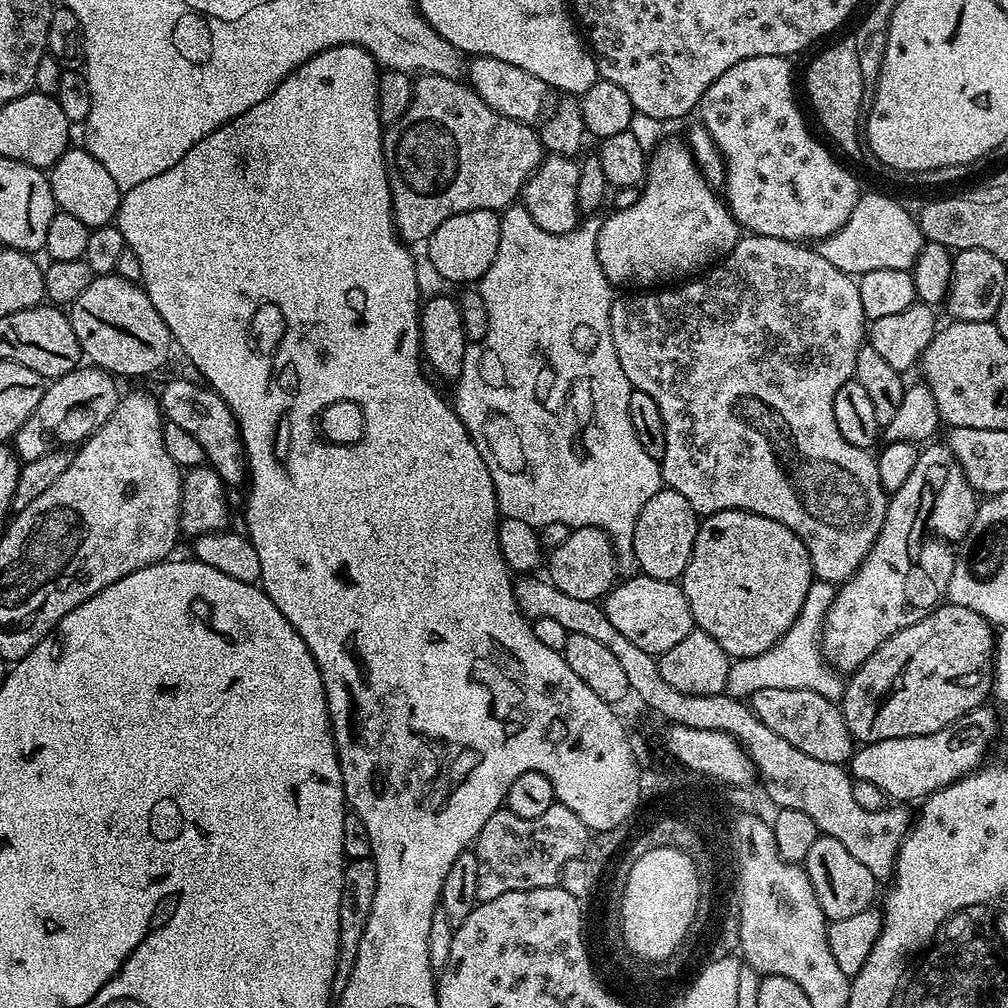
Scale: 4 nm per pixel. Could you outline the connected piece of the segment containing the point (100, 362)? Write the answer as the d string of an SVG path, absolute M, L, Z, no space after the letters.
M109 274L96 276L83 294L70 306L70 319L80 351L93 365L111 372L113 377L148 376L168 360L174 341L162 314L154 310L154 302L139 283Z

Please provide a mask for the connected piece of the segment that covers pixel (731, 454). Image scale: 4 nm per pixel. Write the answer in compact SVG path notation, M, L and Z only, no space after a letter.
M744 234L741 235L739 242L732 247L731 252L727 256L723 257L711 270L705 271L699 278L689 279L679 286L664 286L659 290L636 290L628 295L632 296L617 295L613 299L612 309L610 310L610 338L614 338L614 350L618 354L618 362L626 374L626 378L632 383L633 389L637 392L650 394L650 398L654 398L654 402L658 402L658 410L662 410L662 422L666 430L666 454L662 461L663 483L667 487L674 489L678 494L682 494L682 498L686 498L686 502L690 502L690 506L695 510L697 517L700 518L712 516L722 510L737 508L743 512L757 512L766 518L774 518L778 522L782 522L782 526L794 530L794 534L798 534L798 538L802 538L802 542L810 554L810 562L812 563L815 579L828 580L837 586L843 584L845 580L849 580L860 569L860 564L870 554L870 550L874 546L884 525L890 499L889 493L884 489L880 481L880 468L876 464L876 456L867 448L850 446L850 442L846 442L846 438L842 438L842 434L838 430L838 422L834 422L834 398L836 397L837 385L835 383L824 384L824 372L855 373L858 350L866 342L866 321L864 319L864 311L862 310L862 298L858 298L857 281L842 270L838 270L838 266L833 266L831 262L826 262L826 258L822 258L822 254L818 254L815 247L805 246L803 243L794 240Z

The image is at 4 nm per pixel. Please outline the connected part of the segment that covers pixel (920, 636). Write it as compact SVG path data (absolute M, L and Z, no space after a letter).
M941 603L926 618L914 622L914 626L906 626L886 638L886 642L847 677L842 711L853 741L869 744L886 738L914 738L950 726L993 695L995 655L996 636L986 617L966 606Z

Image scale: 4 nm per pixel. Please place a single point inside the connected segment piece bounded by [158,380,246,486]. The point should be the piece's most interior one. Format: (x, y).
(200, 411)

